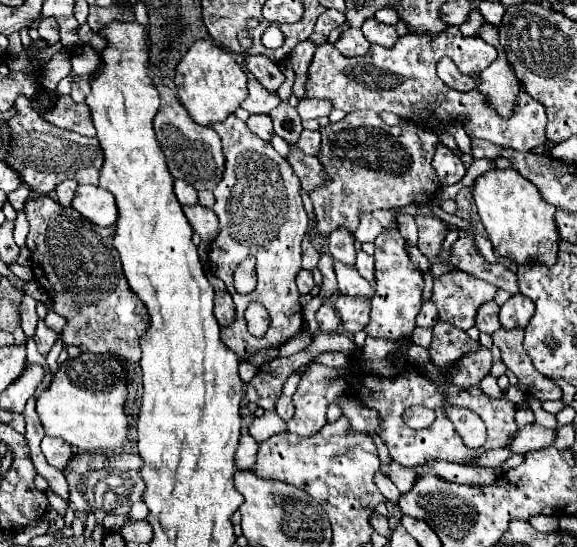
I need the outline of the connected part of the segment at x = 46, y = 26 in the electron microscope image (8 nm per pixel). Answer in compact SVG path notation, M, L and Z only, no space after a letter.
M48 18L48 20L40 20L38 32L40 32L40 38L46 40L48 44L56 44L56 42L60 42L60 30L58 30L58 24L56 24L56 20L52 20L52 18Z

